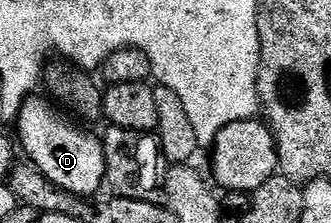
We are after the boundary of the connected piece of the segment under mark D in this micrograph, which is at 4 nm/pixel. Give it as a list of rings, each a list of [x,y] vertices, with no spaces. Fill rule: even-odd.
[[[29,97],[21,105],[17,126],[18,142],[28,160],[35,164],[37,170],[45,173],[53,185],[80,197],[95,197],[99,186],[104,186],[107,178],[105,153],[102,142],[87,131],[82,131],[50,98],[35,99]]]

